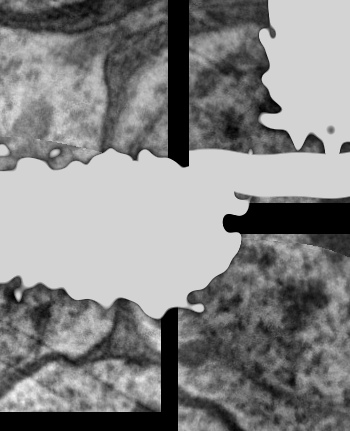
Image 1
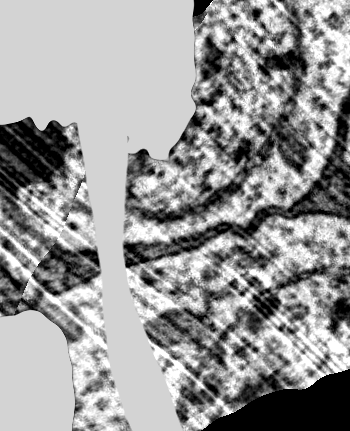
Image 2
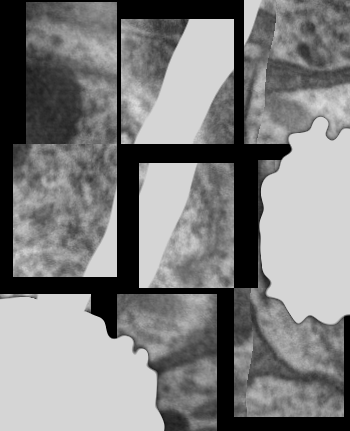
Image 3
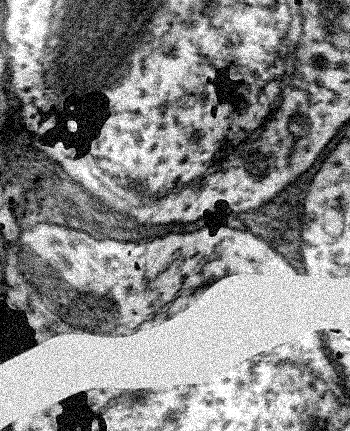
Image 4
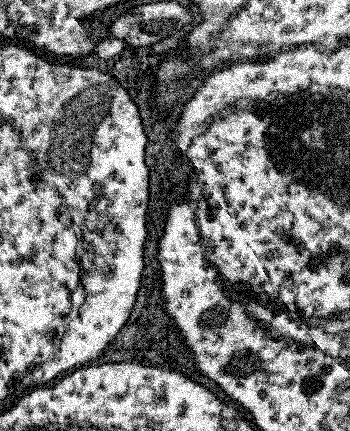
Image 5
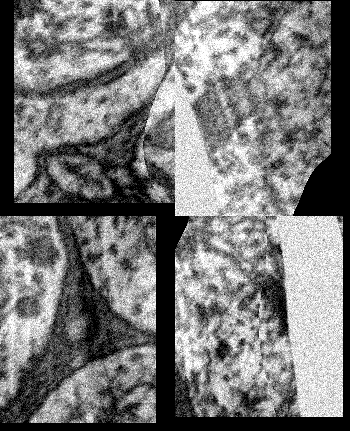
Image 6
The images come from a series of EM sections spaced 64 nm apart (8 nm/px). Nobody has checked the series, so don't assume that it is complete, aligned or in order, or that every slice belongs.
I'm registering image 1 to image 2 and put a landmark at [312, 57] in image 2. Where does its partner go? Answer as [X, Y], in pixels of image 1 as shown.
[280, 402]

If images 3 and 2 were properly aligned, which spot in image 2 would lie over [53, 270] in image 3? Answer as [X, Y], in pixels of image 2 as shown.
[264, 50]

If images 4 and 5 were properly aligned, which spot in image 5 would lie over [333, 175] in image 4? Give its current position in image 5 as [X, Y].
[188, 398]

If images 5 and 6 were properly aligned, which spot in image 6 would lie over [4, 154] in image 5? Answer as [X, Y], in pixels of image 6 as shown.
[291, 137]

